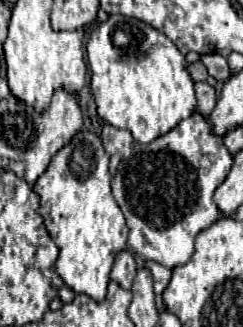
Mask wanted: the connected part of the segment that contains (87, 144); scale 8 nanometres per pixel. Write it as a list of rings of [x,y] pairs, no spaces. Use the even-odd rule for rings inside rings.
[[[78,131],[72,137],[72,143],[64,145],[50,161],[48,169],[44,171],[42,177],[30,189],[40,197],[38,213],[44,219],[44,225],[52,237],[52,241],[58,245],[60,255],[56,259],[56,273],[64,279],[64,283],[74,291],[74,293],[84,293],[90,295],[96,301],[104,299],[106,285],[110,281],[110,269],[114,263],[116,253],[126,249],[126,239],[128,239],[128,227],[124,221],[124,215],[112,197],[110,189],[110,171],[108,171],[110,157],[106,155],[102,147],[102,139],[96,133],[90,131]]]

